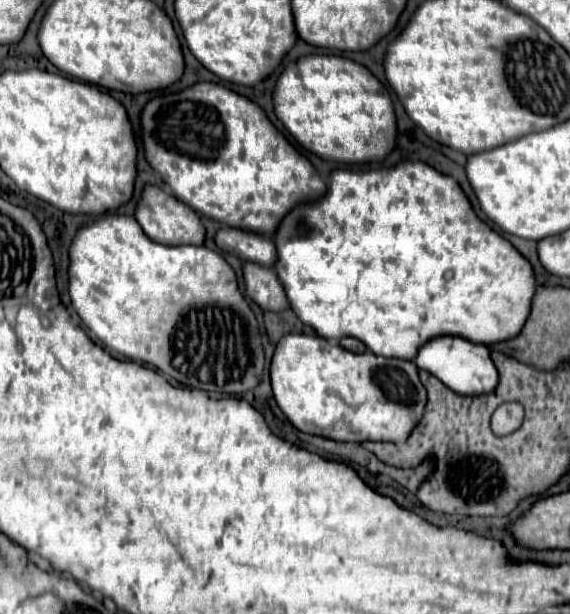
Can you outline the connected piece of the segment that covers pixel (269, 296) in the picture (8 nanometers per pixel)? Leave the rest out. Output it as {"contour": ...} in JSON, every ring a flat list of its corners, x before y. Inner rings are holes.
{"contour":[[243,261,243,281,247,297,251,297,261,309,283,311,289,307,285,291,271,267]]}

